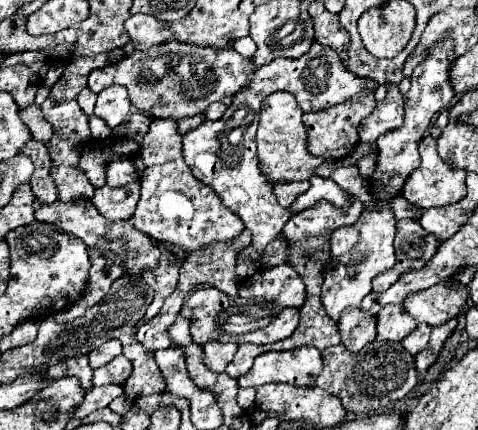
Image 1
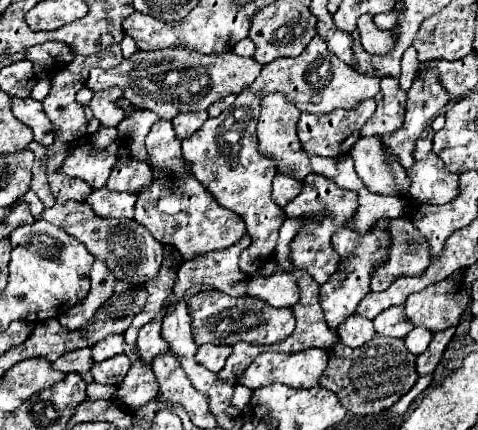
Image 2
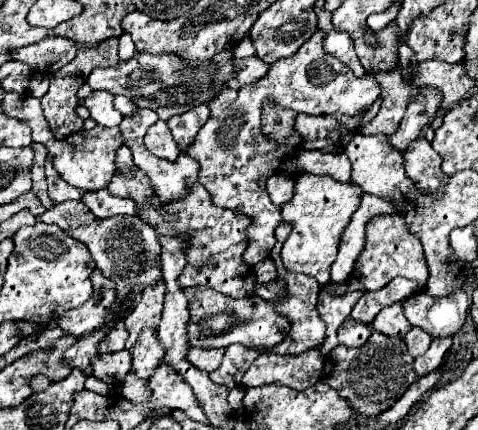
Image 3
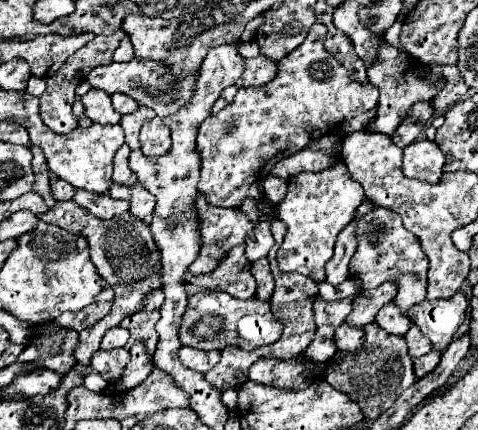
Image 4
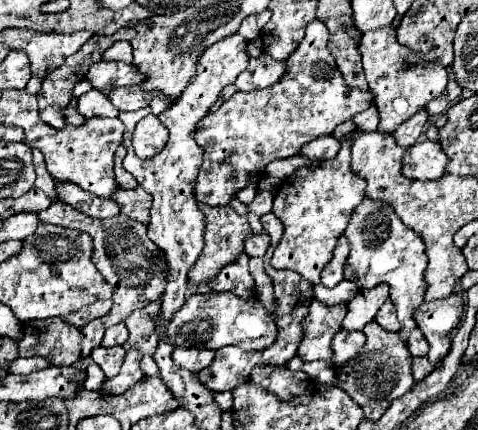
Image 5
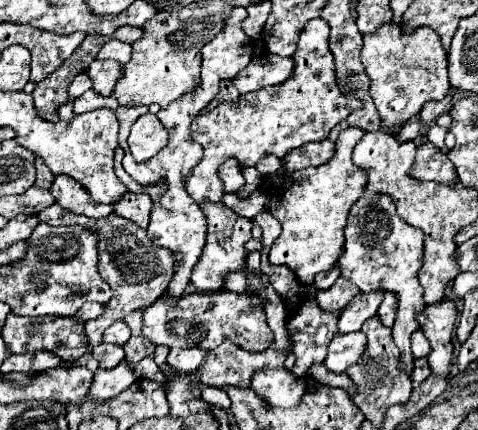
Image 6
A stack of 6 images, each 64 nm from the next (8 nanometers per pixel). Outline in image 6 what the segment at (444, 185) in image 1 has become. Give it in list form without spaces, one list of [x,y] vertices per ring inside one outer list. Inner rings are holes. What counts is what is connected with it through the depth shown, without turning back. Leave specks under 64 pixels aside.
[[[424,142],[416,150],[416,158],[408,170],[408,176],[416,180],[452,182],[456,178],[456,172],[454,172],[454,164],[440,148],[436,148],[432,142]]]

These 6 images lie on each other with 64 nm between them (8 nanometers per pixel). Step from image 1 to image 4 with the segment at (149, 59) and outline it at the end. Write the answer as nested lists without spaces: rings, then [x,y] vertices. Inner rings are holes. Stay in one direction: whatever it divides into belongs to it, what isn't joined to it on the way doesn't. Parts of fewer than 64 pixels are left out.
[[[256,56],[246,60],[246,68],[236,80],[236,86],[264,86],[268,80],[272,80],[272,76],[276,76],[276,64],[272,64],[272,60],[264,60],[264,56]],[[132,60],[126,64],[108,64],[108,66],[96,66],[90,74],[88,74],[88,84],[92,88],[104,90],[106,94],[128,94],[130,98],[134,98],[140,106],[152,108],[160,118],[170,116],[174,112],[178,112],[180,108],[184,108],[184,104],[188,104],[188,100],[194,96],[196,90],[196,78],[198,78],[200,70],[184,76],[184,78],[172,78],[168,76],[168,66],[164,62],[156,62],[156,60]]]

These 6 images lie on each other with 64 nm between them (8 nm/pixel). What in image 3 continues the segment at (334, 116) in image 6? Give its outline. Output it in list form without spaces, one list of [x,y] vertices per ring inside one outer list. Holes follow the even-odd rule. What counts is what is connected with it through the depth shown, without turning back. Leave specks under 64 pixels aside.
[[[318,30],[308,42],[302,44],[296,56],[270,64],[266,76],[256,84],[244,86],[238,92],[236,102],[228,106],[220,116],[208,118],[208,122],[196,134],[194,142],[186,148],[188,156],[200,164],[198,182],[210,192],[212,202],[220,208],[236,210],[252,220],[248,226],[248,248],[242,254],[244,264],[250,268],[270,256],[270,250],[276,244],[276,224],[282,222],[280,206],[274,206],[268,198],[266,180],[278,172],[280,158],[284,154],[300,148],[298,134],[290,136],[284,146],[276,146],[274,140],[264,138],[260,132],[262,102],[266,98],[272,98],[278,106],[292,108],[310,116],[324,116],[332,112],[356,116],[362,110],[368,110],[380,96],[380,86],[374,76],[368,74],[364,78],[356,78],[354,72],[348,70],[340,60],[324,52],[322,42],[324,32]]]

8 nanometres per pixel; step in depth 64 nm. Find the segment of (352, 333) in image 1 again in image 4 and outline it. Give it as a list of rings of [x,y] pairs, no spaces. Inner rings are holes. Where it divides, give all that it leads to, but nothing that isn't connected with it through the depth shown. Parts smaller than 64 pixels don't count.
[[[340,324],[336,328],[336,348],[338,350],[348,350],[348,352],[354,352],[358,350],[362,344],[364,344],[364,330],[358,328],[358,326],[350,326],[350,324]]]

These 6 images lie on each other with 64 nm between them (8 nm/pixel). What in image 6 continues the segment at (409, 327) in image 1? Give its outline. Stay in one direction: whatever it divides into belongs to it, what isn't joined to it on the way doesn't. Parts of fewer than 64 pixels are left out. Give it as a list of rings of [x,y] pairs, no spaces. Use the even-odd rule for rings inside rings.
[[[386,292],[380,308],[378,308],[378,318],[384,326],[392,328],[394,326],[394,320],[396,320],[396,298],[392,292]]]

